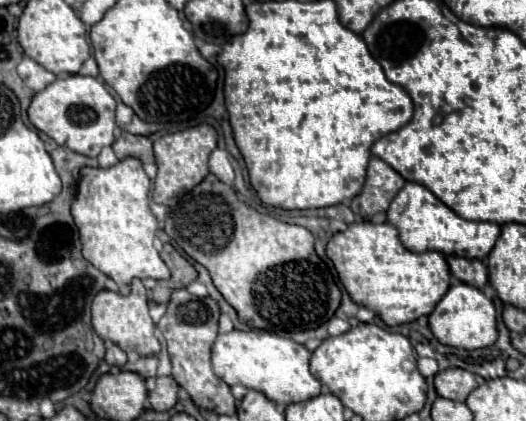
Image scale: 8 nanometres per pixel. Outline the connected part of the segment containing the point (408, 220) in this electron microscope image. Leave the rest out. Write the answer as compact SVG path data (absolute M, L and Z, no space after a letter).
M406 183L396 199L392 199L388 211L388 221L398 229L400 241L408 251L440 251L444 255L458 255L466 259L484 259L494 247L500 227L486 221L466 221L448 209L432 191L420 183Z

